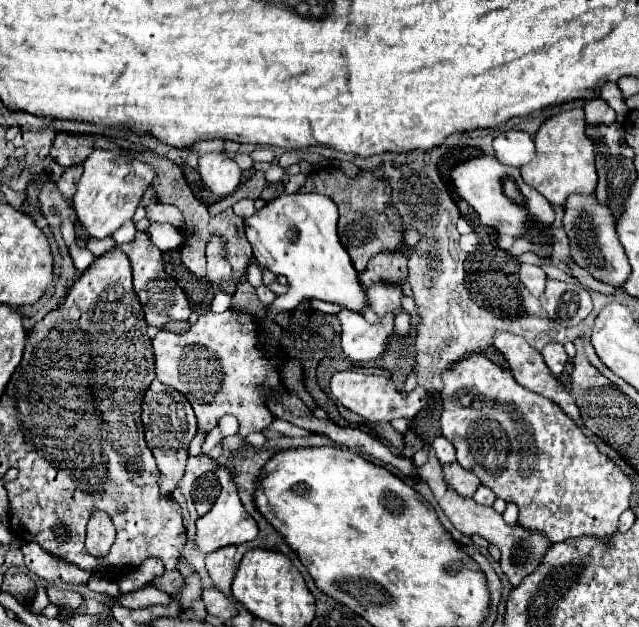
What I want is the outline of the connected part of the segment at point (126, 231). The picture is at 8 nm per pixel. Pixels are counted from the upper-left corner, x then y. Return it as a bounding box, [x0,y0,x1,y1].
[113,222,137,244]

